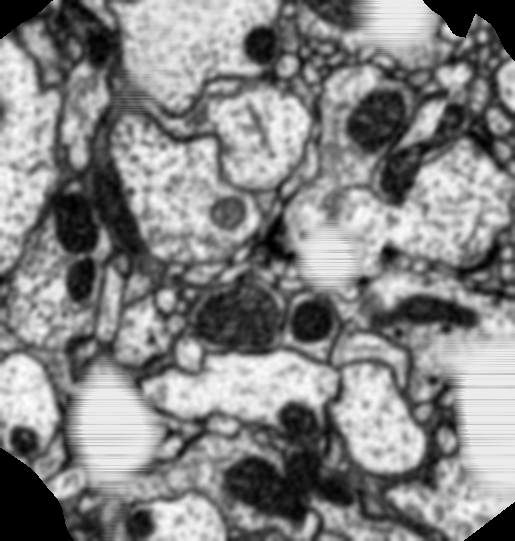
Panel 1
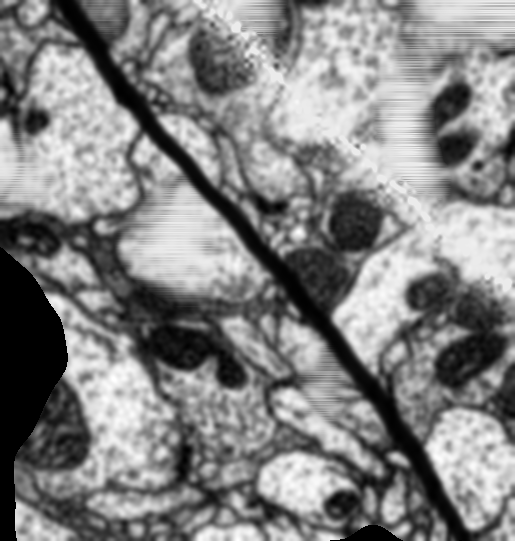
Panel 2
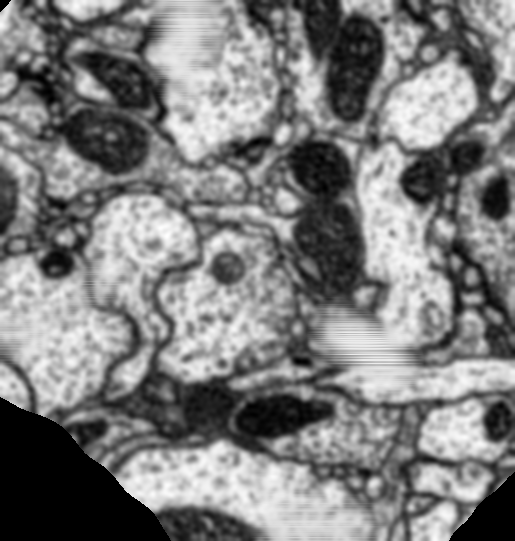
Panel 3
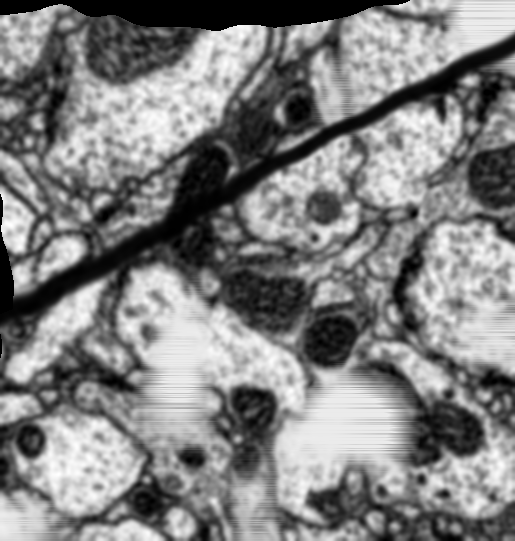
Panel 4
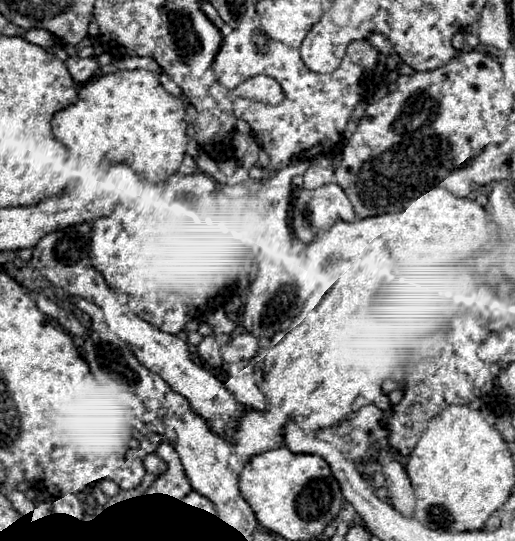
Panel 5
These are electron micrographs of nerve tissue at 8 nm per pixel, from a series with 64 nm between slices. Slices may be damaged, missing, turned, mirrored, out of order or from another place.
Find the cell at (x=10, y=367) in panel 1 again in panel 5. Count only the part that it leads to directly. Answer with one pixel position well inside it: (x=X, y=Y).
(x=293, y=493)

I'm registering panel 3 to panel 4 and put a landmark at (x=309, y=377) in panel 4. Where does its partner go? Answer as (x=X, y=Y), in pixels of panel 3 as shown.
(x=362, y=164)

